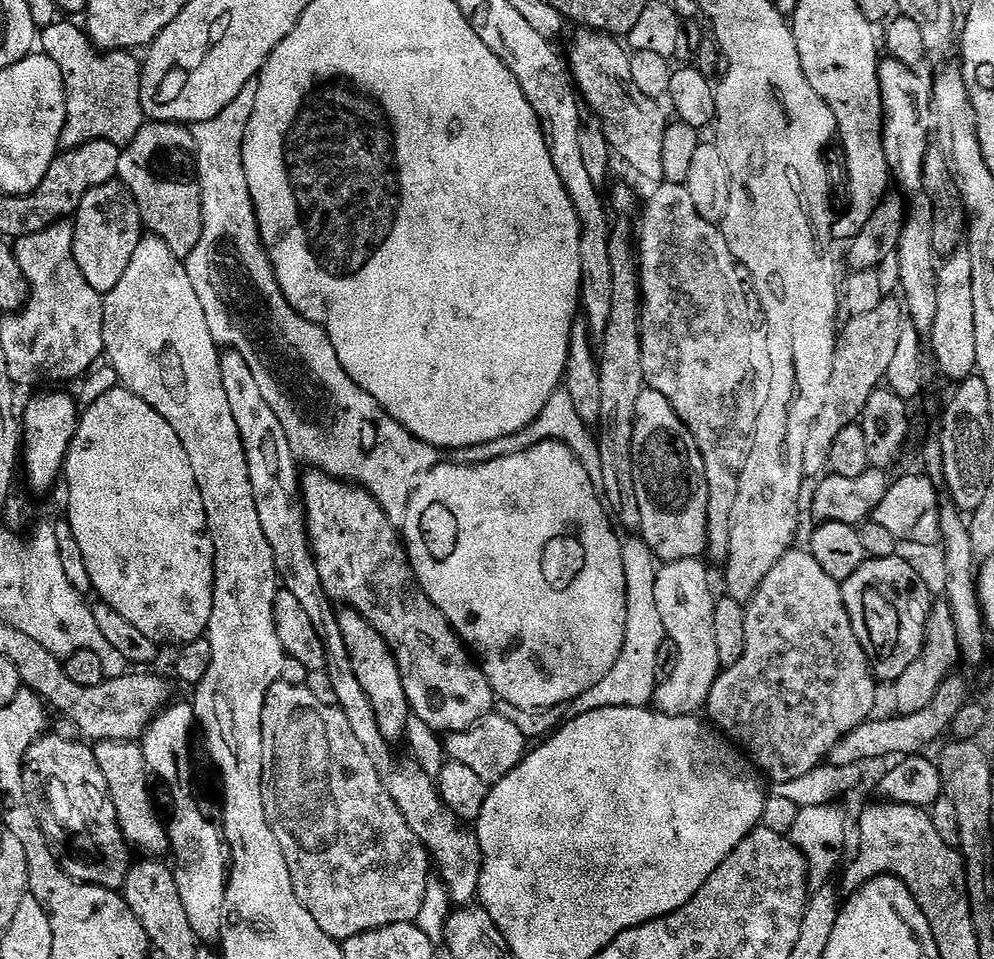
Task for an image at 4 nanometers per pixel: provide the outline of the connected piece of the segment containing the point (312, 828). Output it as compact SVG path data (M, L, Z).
M279 680L264 699L262 706L262 802L266 806L268 825L274 830L274 838L278 838L278 846L282 846L282 854L286 858L286 866L290 870L290 882L294 886L294 894L298 894L298 902L306 910L310 910L310 918L322 926L330 939L343 942L363 932L385 928L391 924L411 924L418 918L418 910L422 910L422 898L426 898L426 886L430 879L430 857L424 843L410 830L406 818L402 818L402 810L390 798L386 786L382 786L382 778L378 778L378 770L374 770L374 762L366 754L362 742L354 735L350 722L346 722L346 714L335 704L318 702L314 694L303 684L288 684Z

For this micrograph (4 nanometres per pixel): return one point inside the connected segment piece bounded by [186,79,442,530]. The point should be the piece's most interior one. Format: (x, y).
(331, 423)

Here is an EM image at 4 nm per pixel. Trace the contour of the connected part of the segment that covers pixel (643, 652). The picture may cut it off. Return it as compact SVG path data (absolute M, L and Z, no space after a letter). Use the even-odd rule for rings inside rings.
M635 572L626 574L628 587L628 609L626 610L626 638L622 646L622 654L618 654L618 662L614 662L614 670L598 682L586 694L574 698L567 705L569 717L590 714L590 710L603 708L642 708L653 703L656 689L656 671L658 670L658 650L662 650L662 642L666 639L664 619L658 612L658 601L655 597L656 572Z

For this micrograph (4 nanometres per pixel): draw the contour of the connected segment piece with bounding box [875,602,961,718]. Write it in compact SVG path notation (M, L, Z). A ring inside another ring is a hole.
M946 602L933 603L922 654L918 654L918 658L914 658L914 663L902 673L902 678L877 687L875 715L885 718L917 714L918 711L930 705L939 687L957 671L956 664L960 663L958 630L954 626L952 608Z

